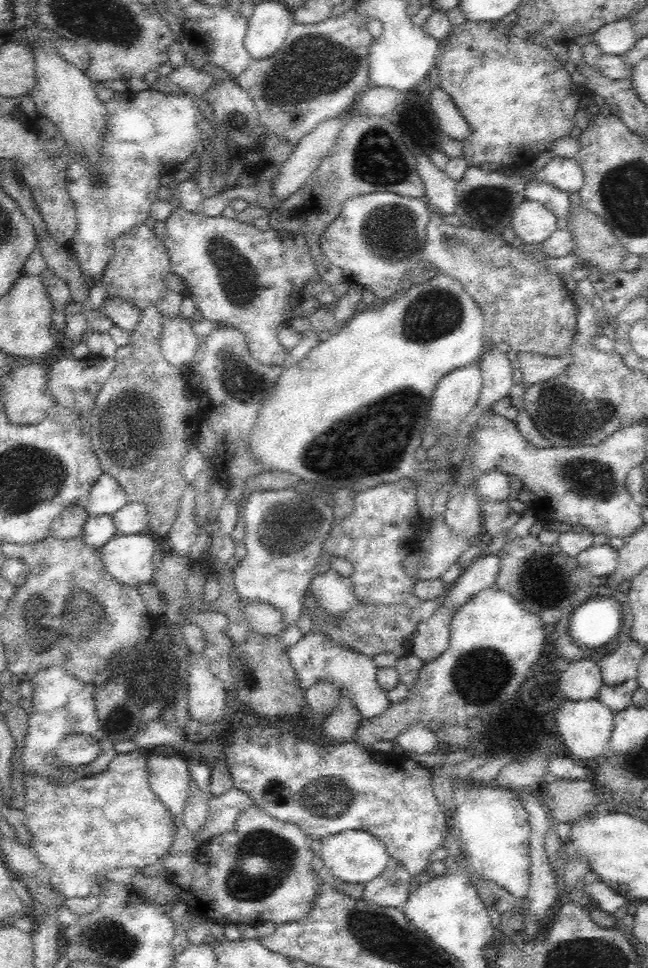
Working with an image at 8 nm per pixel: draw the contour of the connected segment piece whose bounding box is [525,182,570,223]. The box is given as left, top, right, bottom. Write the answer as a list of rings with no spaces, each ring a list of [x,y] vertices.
[[[529,182],[525,188],[525,198],[543,204],[563,223],[570,208],[570,193],[562,192],[545,182]]]

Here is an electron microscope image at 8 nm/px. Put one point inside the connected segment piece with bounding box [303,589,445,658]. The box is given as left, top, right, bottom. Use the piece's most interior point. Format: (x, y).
(369, 628)

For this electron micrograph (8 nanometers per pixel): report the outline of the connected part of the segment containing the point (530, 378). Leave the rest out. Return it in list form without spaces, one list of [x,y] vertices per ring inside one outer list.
[[[518,353],[516,369],[521,371],[522,384],[528,388],[536,383],[546,382],[562,375],[571,360],[567,356],[546,357],[527,353]]]

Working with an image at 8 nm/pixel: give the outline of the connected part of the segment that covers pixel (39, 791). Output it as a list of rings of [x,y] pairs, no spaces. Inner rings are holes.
[[[138,750],[117,754],[105,772],[71,784],[52,781],[47,777],[24,778],[24,811],[28,827],[24,839],[36,849],[36,856],[44,869],[50,871],[49,885],[66,899],[87,898],[96,877],[103,877],[109,870],[118,867],[144,868],[154,864],[170,850],[177,827],[168,807],[151,790],[147,772],[148,757]]]

